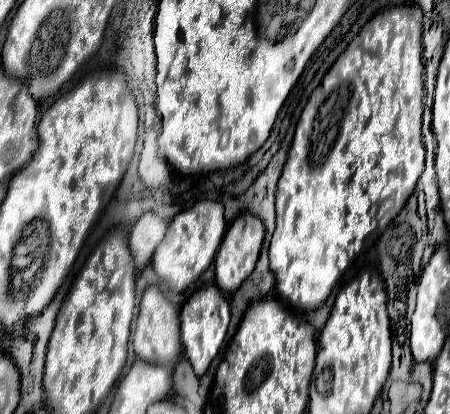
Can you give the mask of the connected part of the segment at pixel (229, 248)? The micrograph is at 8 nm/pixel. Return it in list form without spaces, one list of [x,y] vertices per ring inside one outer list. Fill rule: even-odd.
[[[242,212],[228,228],[220,250],[214,258],[214,268],[216,268],[216,286],[224,292],[224,294],[232,294],[254,270],[260,248],[262,248],[262,240],[264,240],[264,224],[258,216],[250,214],[250,212]]]

